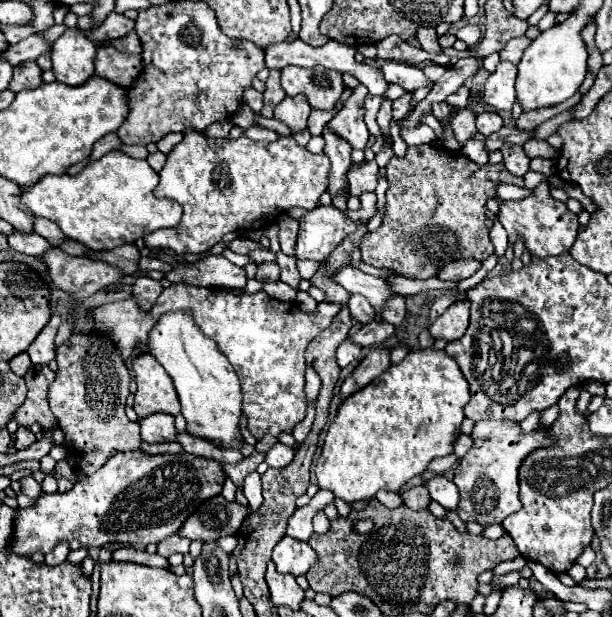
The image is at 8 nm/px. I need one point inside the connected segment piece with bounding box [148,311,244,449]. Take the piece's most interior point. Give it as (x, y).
(209, 390)

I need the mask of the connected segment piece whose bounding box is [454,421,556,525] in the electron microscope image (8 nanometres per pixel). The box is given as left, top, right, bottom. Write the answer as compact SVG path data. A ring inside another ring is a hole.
M478 421L472 429L472 441L472 449L460 459L458 469L454 471L454 483L460 491L460 503L456 513L464 523L502 523L504 517L520 509L518 471L522 461L532 451L554 445L556 441L550 435L550 429L546 427L538 427L524 435L518 421Z

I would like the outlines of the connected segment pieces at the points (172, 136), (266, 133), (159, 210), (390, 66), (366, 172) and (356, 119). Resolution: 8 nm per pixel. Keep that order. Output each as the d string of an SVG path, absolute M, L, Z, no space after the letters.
M168 133L164 139L160 139L158 141L158 149L162 151L162 153L168 153L176 143L180 143L182 141L182 133Z
M252 125L252 127L244 129L244 135L250 137L250 139L266 139L266 141L270 141L270 139L272 139L272 141L278 139L278 135L276 135L274 131L264 129L264 127L260 127L260 125Z
M110 151L102 159L88 163L78 175L44 177L24 191L22 203L36 217L54 221L70 239L94 251L104 251L180 223L182 207L170 199L156 199L156 185L158 173L146 159L134 159L124 151Z
M386 61L382 67L382 73L386 77L388 83L398 83L402 85L406 91L414 93L416 89L428 85L432 87L432 81L426 79L426 75L422 73L422 69L414 67L414 65L406 65L406 63L394 63L394 61Z
M364 161L360 167L350 169L350 173L348 173L350 195L360 197L360 195L366 193L366 191L374 191L376 185L378 185L376 173L378 173L376 161Z
M358 85L352 91L350 99L340 107L340 111L336 111L336 115L332 117L332 121L326 127L332 129L344 141L348 141L352 149L362 149L366 153L366 159L370 159L372 149L368 147L368 143L372 137L364 123L364 113L362 113L362 103L364 103L366 95L368 95L366 87Z

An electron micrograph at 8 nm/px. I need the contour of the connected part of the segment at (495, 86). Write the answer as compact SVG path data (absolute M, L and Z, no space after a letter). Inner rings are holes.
M500 63L484 83L482 101L494 107L496 111L510 111L512 105L516 103L514 79L516 79L516 65Z

